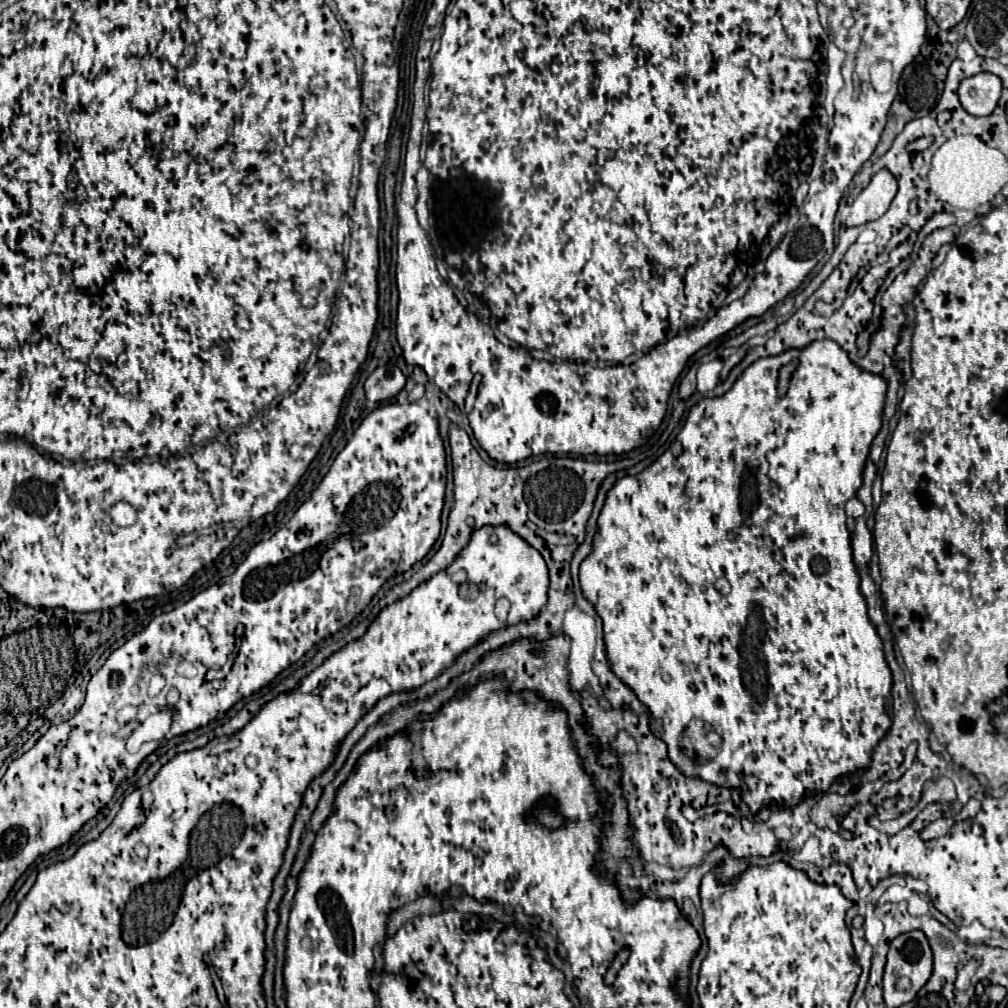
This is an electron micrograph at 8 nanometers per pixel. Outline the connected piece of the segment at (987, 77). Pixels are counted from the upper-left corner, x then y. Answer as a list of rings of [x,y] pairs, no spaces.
[[[981,72],[965,78],[959,86],[959,100],[973,116],[989,116],[1001,96],[1001,78],[991,72]]]

